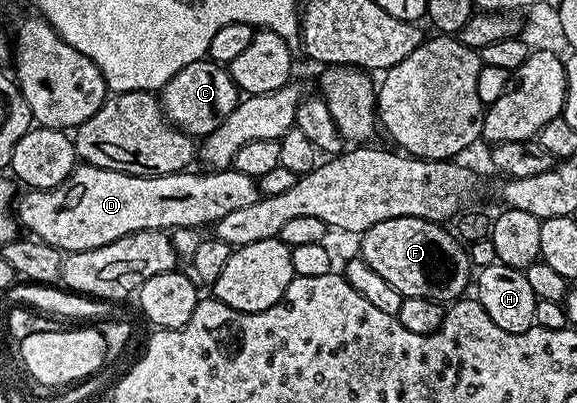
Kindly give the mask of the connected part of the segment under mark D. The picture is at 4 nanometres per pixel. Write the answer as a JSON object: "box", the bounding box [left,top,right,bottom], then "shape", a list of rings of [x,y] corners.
{"box":[16,164,260,252],"shape":[[[78,164],[56,188],[27,189],[26,195],[17,199],[16,217],[37,241],[73,252],[100,248],[141,230],[170,232],[173,226],[209,227],[228,216],[228,212],[236,212],[260,197],[257,181],[244,176],[244,172],[227,168],[206,174],[190,173],[141,178]]]}

